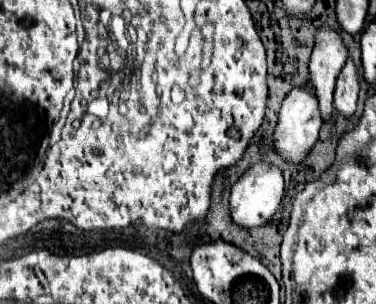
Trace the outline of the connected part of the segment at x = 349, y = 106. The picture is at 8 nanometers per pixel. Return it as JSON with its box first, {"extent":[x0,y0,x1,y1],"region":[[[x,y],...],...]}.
{"extent":[335,57,359,117],"region":[[[349,57],[345,67],[341,69],[341,73],[337,77],[337,85],[335,85],[335,109],[339,109],[343,115],[351,117],[355,113],[357,95],[359,95],[357,67],[355,67],[355,61]]]}

